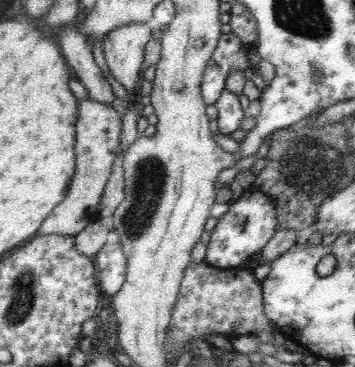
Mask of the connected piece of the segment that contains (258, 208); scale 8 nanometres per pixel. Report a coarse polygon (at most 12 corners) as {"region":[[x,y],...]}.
{"region":[[250,187],[209,236],[204,262],[241,267],[277,229],[275,200]]}

